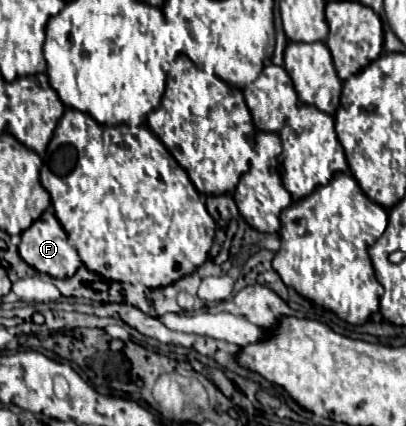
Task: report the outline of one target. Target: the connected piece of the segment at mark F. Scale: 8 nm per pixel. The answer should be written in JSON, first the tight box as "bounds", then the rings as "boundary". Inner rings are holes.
{"bounds":[19,206,81,278],"boundary":[[[49,206],[43,216],[33,222],[23,234],[21,234],[21,244],[19,244],[19,254],[21,258],[35,270],[45,272],[53,278],[69,278],[77,272],[77,268],[81,266],[81,260],[75,252],[75,248],[71,246],[65,230],[61,230],[61,224],[57,222],[57,216],[53,214],[53,208]]]}

